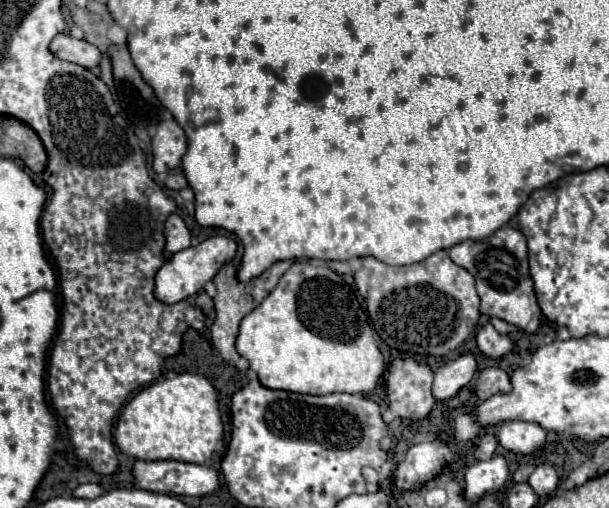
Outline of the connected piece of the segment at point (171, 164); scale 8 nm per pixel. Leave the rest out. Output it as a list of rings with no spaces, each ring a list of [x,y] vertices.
[[[165,120],[157,126],[155,136],[151,138],[153,146],[153,170],[157,174],[169,172],[181,164],[181,158],[187,150],[187,136],[175,120]]]

